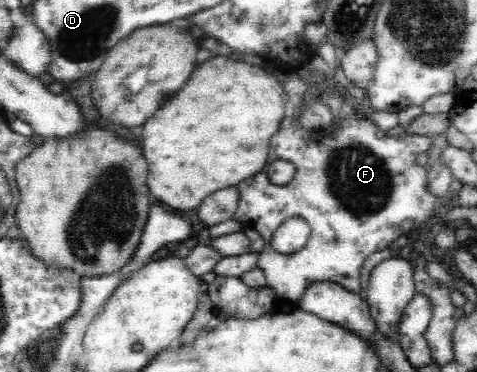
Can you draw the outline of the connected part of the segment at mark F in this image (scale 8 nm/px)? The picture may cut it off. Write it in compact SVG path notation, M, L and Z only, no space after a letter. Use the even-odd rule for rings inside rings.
M287 114L279 133L271 139L269 163L287 161L295 167L289 183L277 185L269 180L269 173L257 173L239 185L239 203L233 219L242 227L257 231L265 240L258 267L264 273L266 286L277 295L279 303L295 305L307 286L318 281L332 281L347 291L360 291L359 268L371 253L383 251L393 241L417 232L427 224L429 217L438 207L440 200L429 191L425 168L417 163L417 157L429 149L429 139L419 135L397 135L385 137L373 123L359 119L343 119L343 131L337 139L329 139L331 133L309 133L300 122ZM294 217L307 221L310 237L298 255L281 255L271 244L275 231Z

